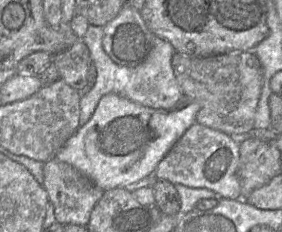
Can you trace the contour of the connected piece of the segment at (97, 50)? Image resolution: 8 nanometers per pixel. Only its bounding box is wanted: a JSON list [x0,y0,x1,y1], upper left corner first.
[79,25,183,126]

